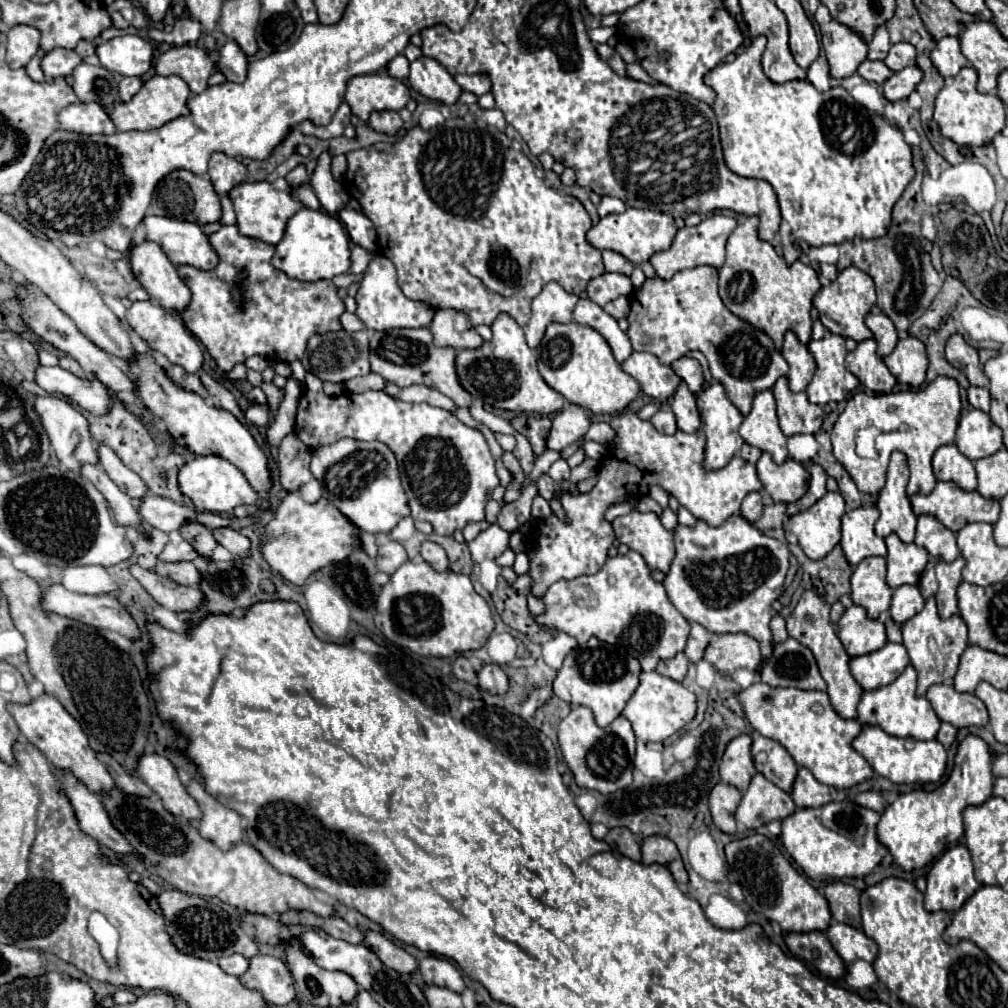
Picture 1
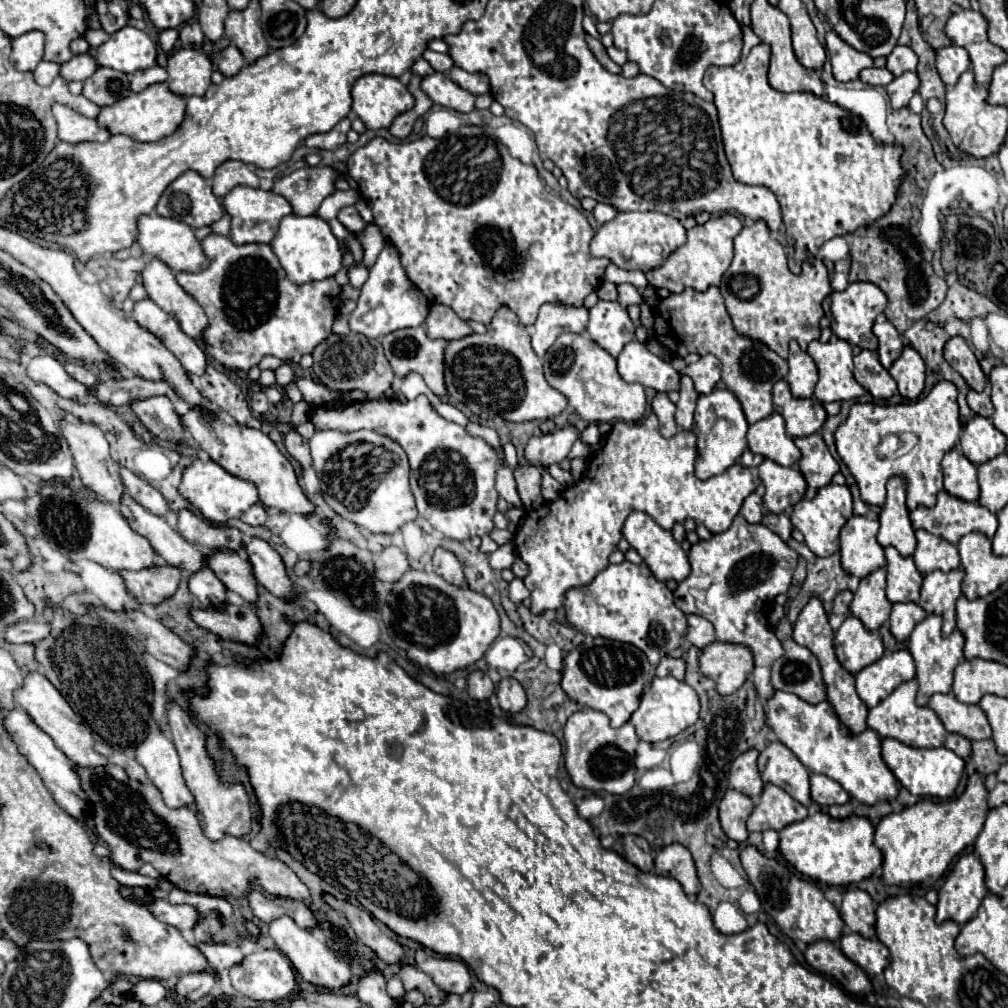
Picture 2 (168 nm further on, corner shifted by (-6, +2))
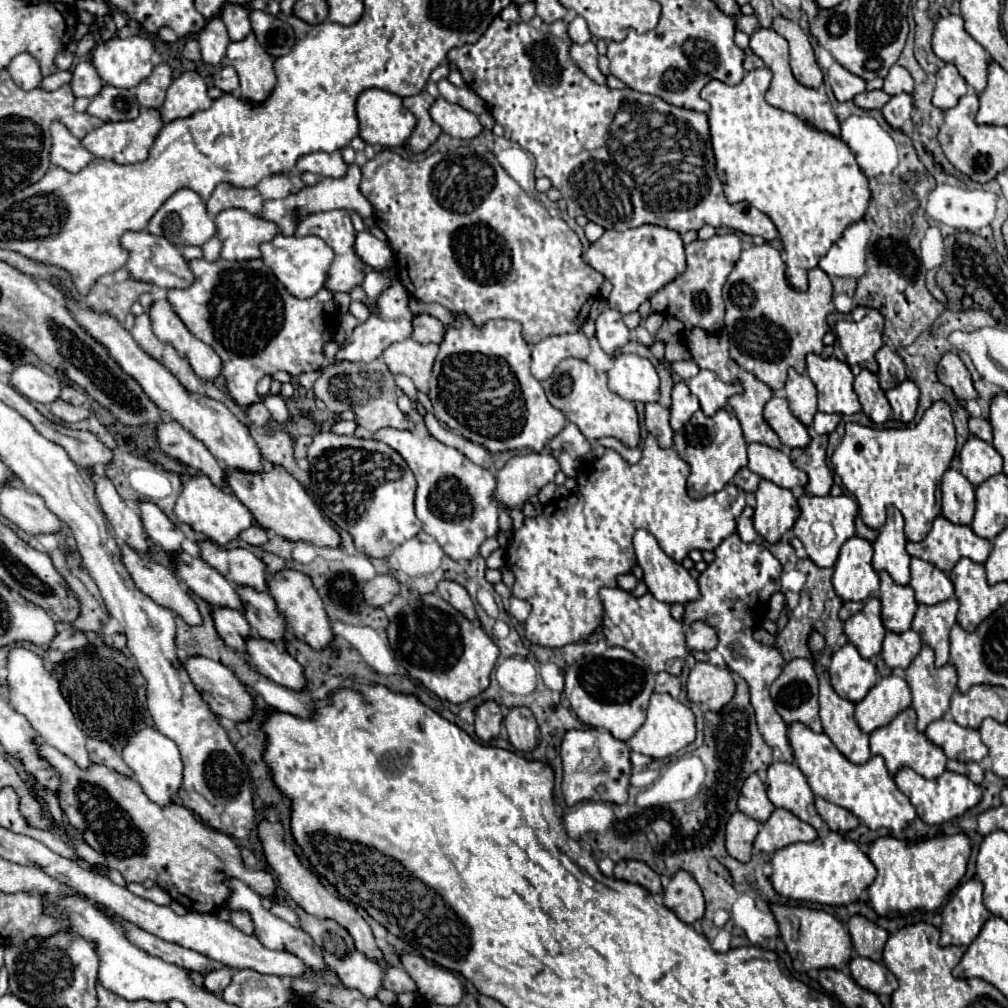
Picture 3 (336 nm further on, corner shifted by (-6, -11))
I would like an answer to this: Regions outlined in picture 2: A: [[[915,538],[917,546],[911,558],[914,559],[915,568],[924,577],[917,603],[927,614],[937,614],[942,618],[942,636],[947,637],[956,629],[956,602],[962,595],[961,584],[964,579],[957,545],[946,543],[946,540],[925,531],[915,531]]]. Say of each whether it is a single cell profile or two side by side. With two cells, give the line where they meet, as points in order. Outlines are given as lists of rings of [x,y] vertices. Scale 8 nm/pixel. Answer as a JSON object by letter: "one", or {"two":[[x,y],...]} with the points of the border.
{"A":{"two":[[960,567],[949,571],[935,570],[923,576]]}}

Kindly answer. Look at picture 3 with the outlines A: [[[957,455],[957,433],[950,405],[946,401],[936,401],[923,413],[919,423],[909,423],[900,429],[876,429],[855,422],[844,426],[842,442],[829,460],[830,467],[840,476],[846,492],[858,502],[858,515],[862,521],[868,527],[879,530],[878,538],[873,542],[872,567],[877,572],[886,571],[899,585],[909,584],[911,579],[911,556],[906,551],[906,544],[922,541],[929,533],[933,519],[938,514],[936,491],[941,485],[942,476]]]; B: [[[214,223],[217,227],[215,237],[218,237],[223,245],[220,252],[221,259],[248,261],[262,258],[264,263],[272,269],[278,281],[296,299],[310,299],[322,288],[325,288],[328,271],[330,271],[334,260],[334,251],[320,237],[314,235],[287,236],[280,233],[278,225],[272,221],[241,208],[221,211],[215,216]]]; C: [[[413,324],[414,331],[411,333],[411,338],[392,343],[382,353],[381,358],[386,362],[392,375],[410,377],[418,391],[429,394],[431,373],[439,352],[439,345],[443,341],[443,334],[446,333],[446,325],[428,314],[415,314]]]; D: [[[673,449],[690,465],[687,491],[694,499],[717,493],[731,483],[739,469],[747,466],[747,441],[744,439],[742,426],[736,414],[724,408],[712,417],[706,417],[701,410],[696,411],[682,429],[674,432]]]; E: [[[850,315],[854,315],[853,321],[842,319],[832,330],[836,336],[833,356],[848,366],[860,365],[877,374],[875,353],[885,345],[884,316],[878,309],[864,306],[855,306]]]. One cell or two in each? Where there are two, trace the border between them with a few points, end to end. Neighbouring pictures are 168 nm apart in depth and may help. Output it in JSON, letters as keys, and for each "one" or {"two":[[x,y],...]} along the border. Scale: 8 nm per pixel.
{"A":{"two":[[879,530],[886,518],[886,511],[892,505],[903,516],[904,535],[907,541]]},"B":{"two":[[278,231],[259,248],[262,257]]},"C":{"two":[[410,338],[423,343],[434,342],[438,346]]},"D":"one","E":"one"}

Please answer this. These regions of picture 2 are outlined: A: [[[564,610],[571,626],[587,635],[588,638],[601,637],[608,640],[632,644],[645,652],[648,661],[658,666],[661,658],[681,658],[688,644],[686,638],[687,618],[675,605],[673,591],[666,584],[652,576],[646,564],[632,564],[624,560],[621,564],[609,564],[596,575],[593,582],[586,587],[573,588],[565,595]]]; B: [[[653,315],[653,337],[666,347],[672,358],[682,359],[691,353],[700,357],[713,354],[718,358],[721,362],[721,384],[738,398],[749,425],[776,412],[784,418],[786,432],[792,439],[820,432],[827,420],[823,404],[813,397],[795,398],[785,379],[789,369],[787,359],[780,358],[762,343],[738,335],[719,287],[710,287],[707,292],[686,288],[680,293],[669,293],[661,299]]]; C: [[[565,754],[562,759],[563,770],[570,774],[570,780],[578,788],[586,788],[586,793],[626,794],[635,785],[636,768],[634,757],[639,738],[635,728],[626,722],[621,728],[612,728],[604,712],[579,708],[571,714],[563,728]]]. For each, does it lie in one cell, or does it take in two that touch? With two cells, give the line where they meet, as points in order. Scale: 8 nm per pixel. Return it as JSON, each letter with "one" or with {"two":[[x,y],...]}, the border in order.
{"A":"one","B":{"two":[[784,379],[780,379],[771,389],[771,401],[774,411]]},"C":"one"}

